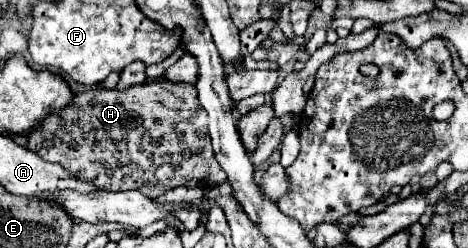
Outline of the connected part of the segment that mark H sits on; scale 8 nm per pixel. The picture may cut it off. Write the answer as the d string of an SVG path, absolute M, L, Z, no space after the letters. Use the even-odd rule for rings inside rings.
M151 80L147 84L141 86L129 86L129 90L107 90L107 88L99 88L99 86L91 86L79 94L73 96L73 102L69 106L65 106L65 110L59 110L57 114L49 114L49 118L45 118L45 122L41 122L39 126L35 126L29 134L27 134L27 150L37 152L37 156L41 156L47 162L53 164L61 164L65 166L65 170L69 170L69 174L77 174L77 178L81 178L83 182L93 182L95 186L101 186L101 190L109 190L109 192L121 192L121 190L139 190L141 194L145 194L147 198L157 198L167 190L173 190L177 186L187 186L187 188L211 188L217 184L223 184L227 180L227 174L221 170L209 140L205 140L205 130L203 130L203 118L201 118L201 106L197 102L197 88L191 84L175 84L169 80Z

